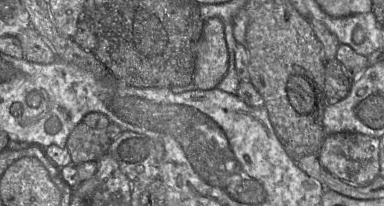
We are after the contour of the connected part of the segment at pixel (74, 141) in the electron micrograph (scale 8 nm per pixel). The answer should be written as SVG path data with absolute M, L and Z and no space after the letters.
M82 121L70 133L65 148L75 165L89 161L97 162L109 153L111 144L121 133L121 128L114 122L105 128L95 129Z

